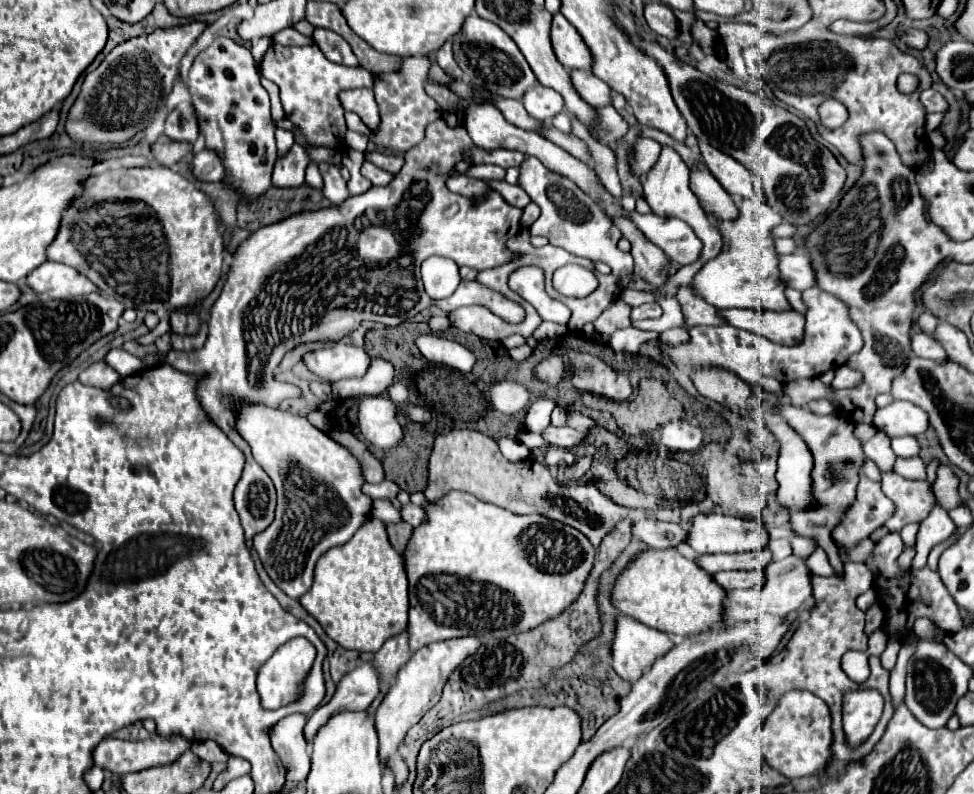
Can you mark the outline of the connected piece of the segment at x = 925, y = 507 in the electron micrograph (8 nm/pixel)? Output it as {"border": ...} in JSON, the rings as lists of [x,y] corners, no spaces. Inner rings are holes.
{"border":[[[894,472],[882,474],[882,492],[894,502],[894,514],[884,524],[890,532],[900,532],[910,522],[922,522],[934,502],[928,482],[906,480]]]}

